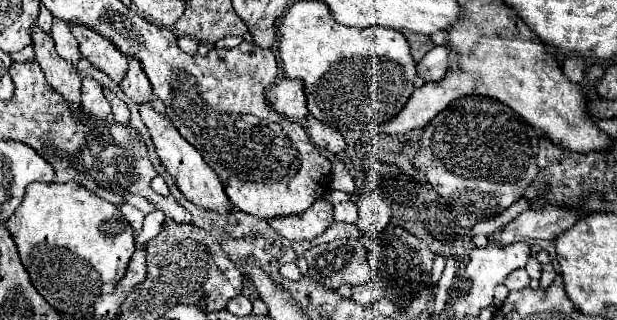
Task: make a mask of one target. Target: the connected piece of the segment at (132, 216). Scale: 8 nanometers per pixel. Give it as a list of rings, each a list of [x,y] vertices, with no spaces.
[[[126,203],[126,205],[120,207],[120,213],[126,217],[126,221],[132,225],[134,231],[142,231],[142,223],[144,223],[144,213],[142,211],[138,211],[136,207]]]

